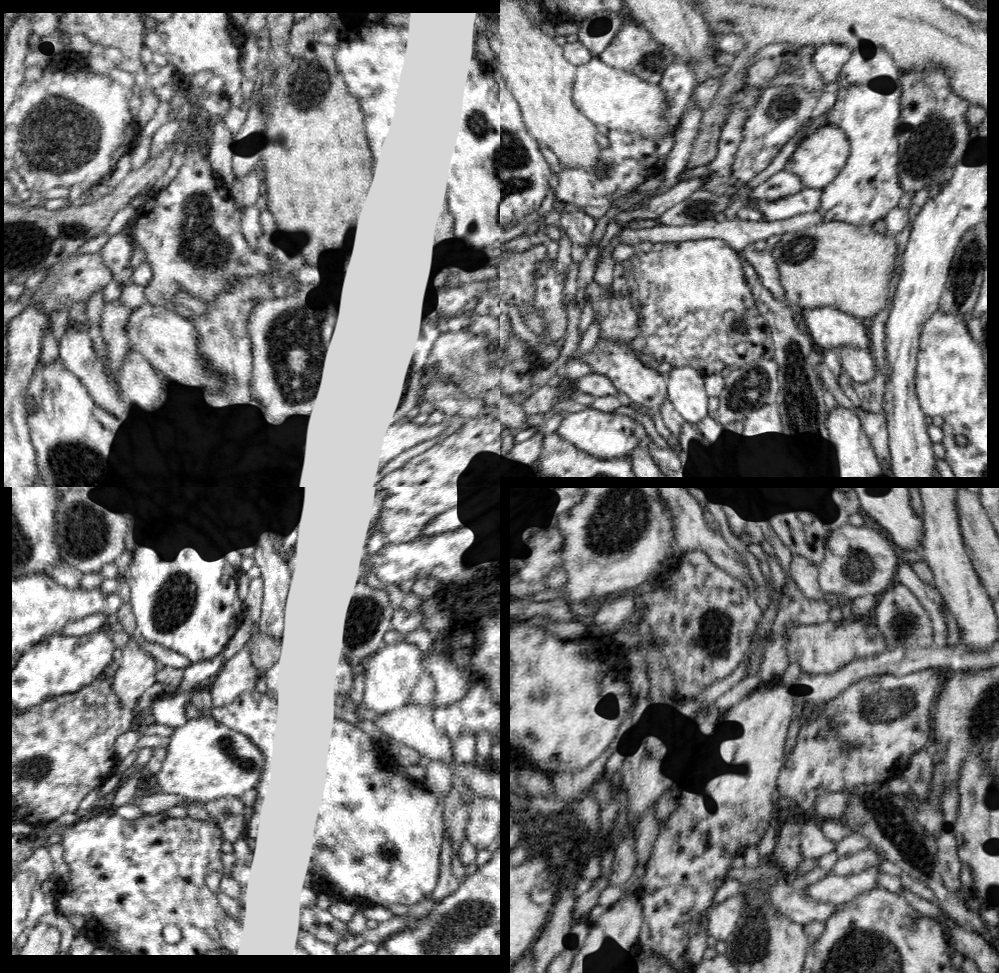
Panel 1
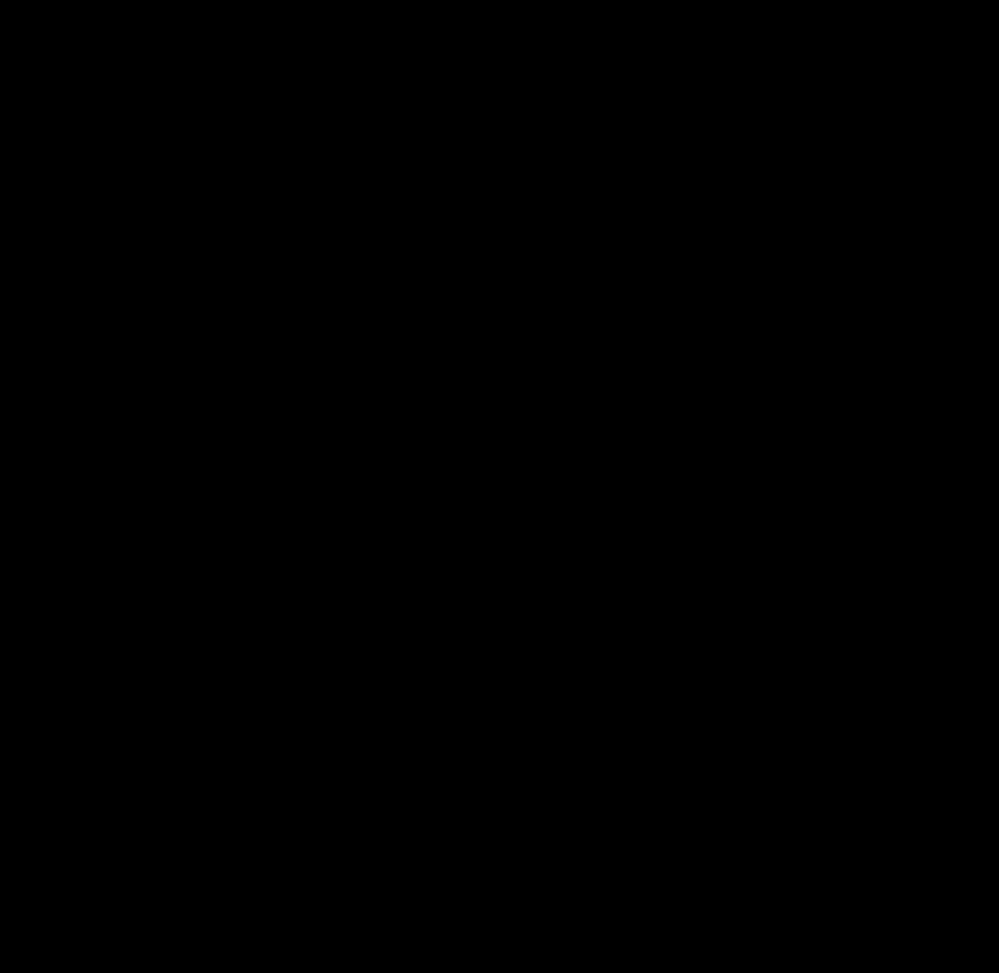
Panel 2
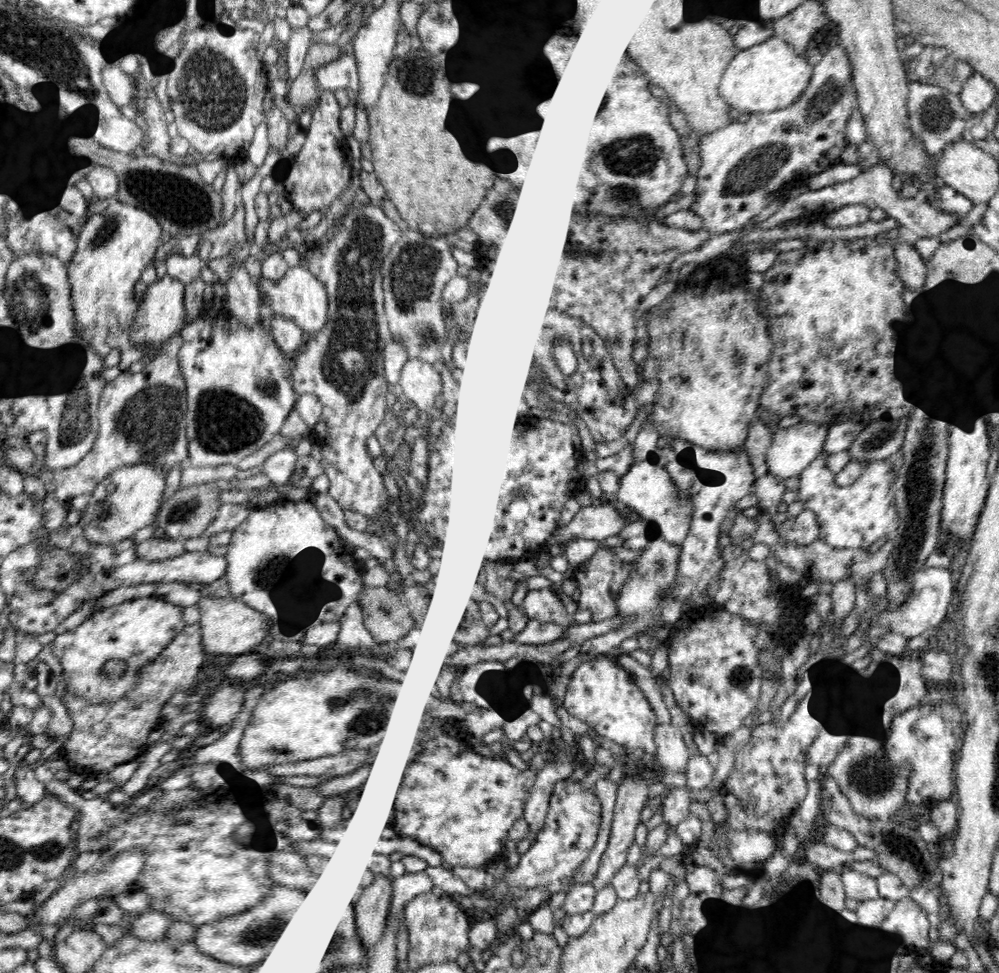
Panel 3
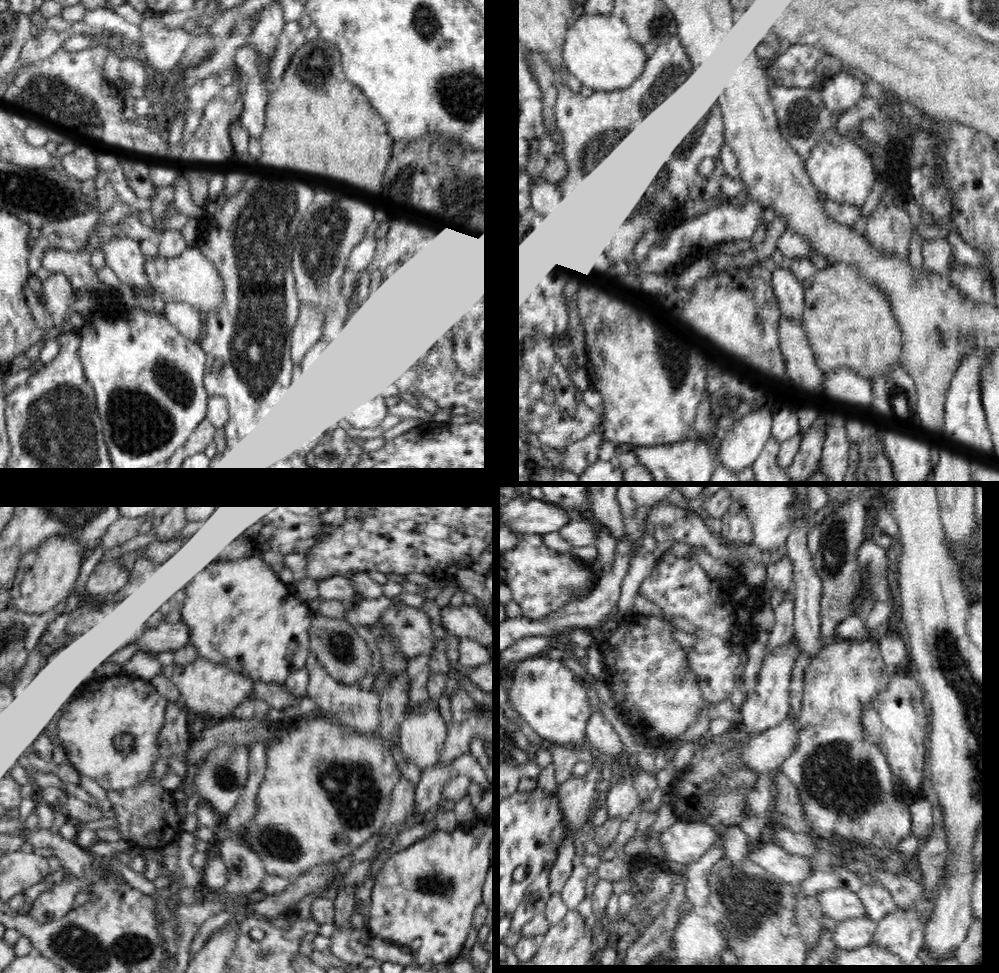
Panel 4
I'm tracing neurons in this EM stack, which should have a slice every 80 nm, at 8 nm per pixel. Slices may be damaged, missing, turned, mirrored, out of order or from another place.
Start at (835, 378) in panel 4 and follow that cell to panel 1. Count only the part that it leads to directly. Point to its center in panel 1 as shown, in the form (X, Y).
(829, 329)

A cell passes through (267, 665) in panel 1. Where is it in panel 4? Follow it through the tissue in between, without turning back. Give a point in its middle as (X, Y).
(336, 644)

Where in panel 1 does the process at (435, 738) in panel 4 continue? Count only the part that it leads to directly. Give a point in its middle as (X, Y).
(389, 678)

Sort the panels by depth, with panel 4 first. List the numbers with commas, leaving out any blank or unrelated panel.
4, 3, 1

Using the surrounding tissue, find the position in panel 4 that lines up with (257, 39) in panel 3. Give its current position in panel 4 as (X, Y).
(106, 58)

